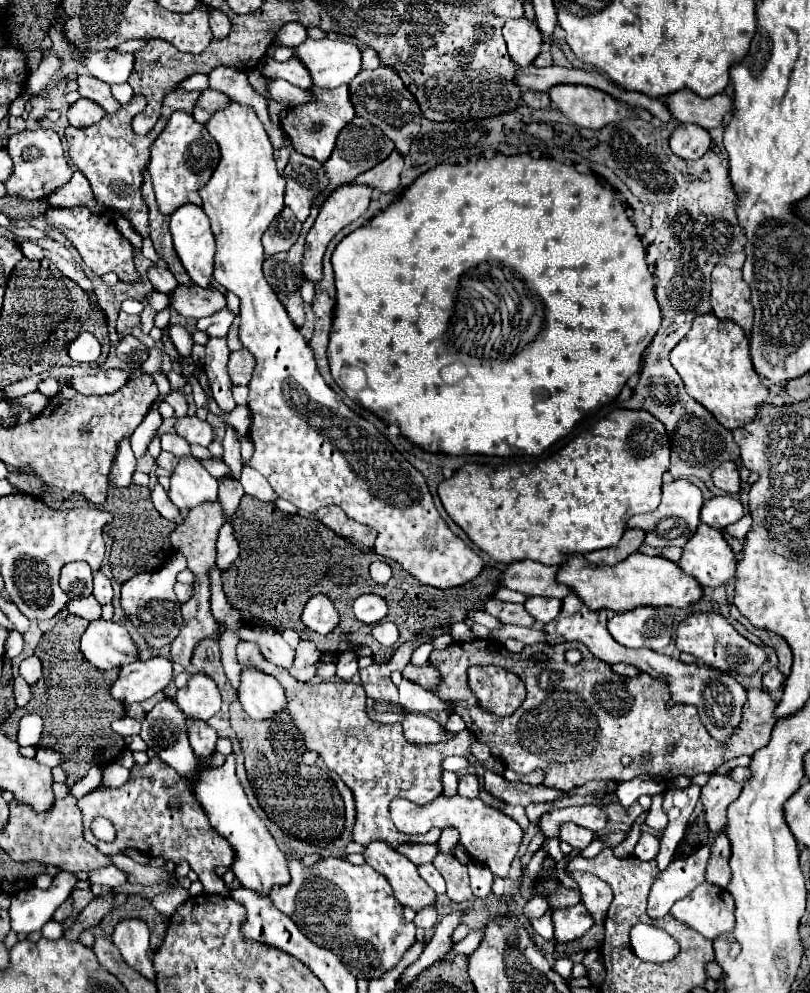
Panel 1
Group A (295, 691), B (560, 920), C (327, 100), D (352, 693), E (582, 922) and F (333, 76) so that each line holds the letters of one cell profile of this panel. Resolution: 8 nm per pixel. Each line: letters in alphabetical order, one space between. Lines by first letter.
A D
B E
C
F

